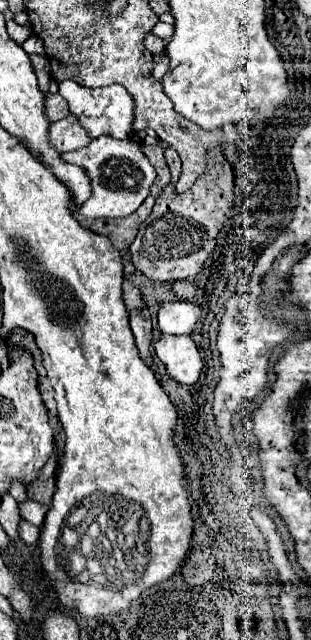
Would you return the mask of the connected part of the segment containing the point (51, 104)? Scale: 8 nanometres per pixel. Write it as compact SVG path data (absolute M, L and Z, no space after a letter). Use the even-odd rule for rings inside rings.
M47 94L47 116L51 122L57 122L61 118L65 118L69 114L67 108L67 100L63 100L63 96L59 94Z

